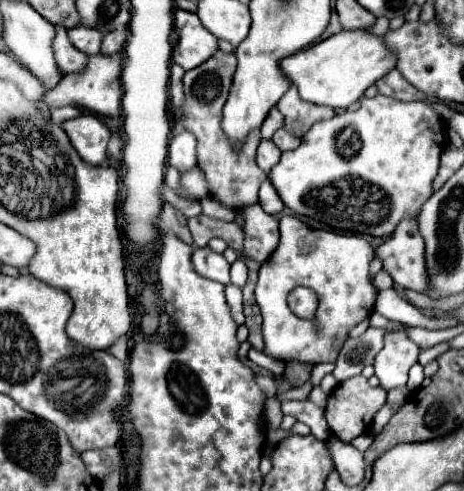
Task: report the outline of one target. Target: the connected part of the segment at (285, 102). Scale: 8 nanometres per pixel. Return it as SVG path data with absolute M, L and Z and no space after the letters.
M289 87L289 91L279 99L277 109L285 117L285 129L295 137L303 137L315 121L333 117L331 107L303 103L303 99L299 99L299 93L295 91L295 87Z

